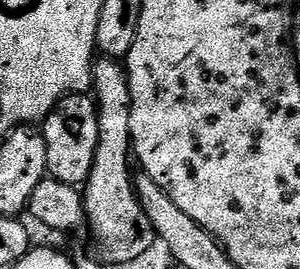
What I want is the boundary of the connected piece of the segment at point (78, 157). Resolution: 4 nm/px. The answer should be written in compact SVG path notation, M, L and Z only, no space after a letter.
M89 95L63 96L41 125L48 146L47 173L53 179L75 186L85 185L98 153L98 105Z

